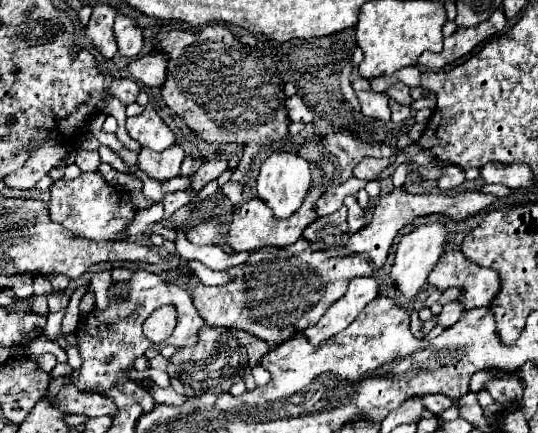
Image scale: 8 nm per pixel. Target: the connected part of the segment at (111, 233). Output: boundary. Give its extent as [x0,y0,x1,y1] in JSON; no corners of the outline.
[49,172,137,240]

